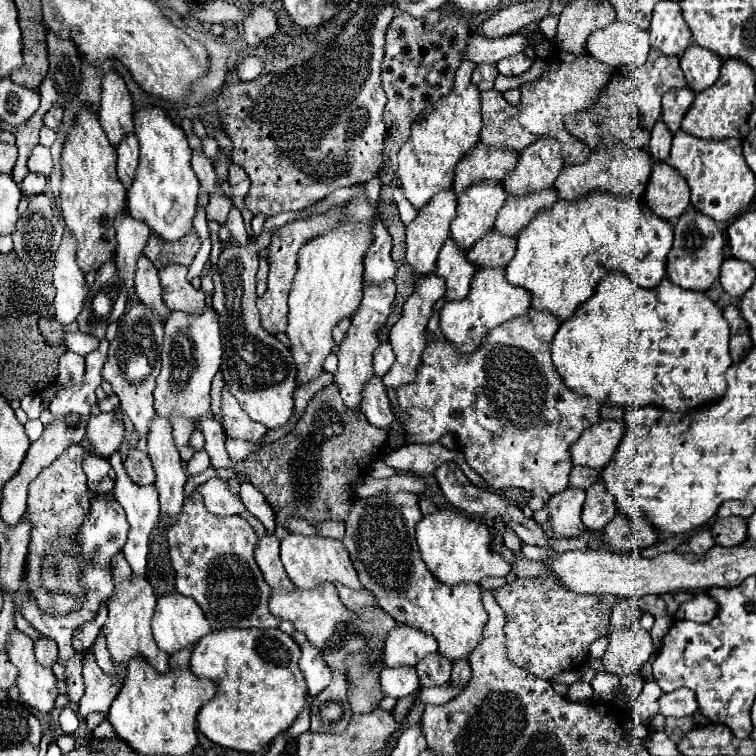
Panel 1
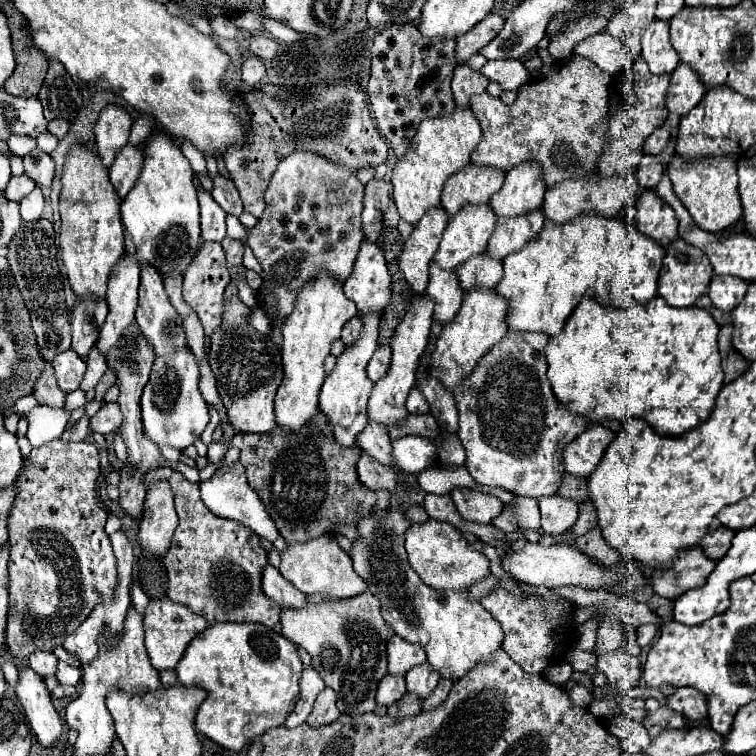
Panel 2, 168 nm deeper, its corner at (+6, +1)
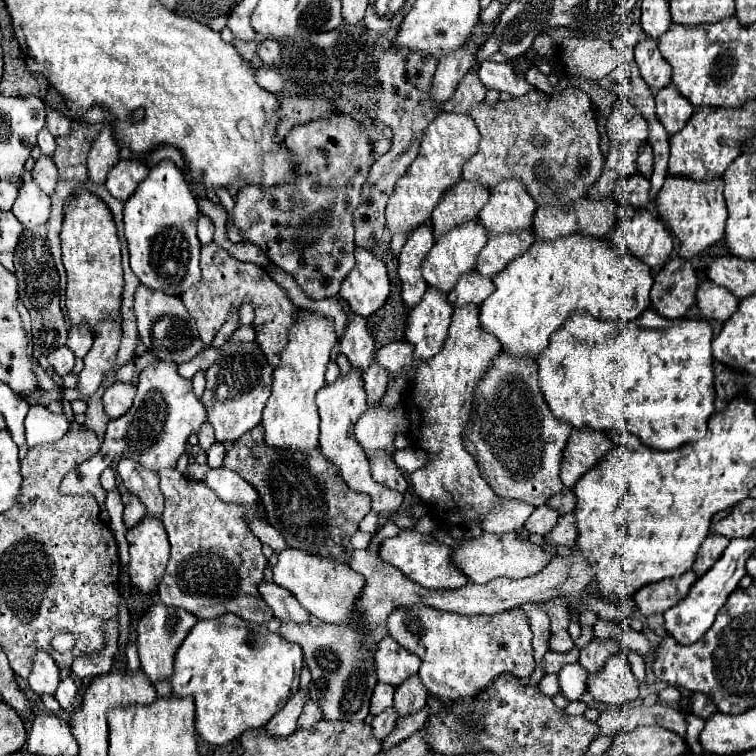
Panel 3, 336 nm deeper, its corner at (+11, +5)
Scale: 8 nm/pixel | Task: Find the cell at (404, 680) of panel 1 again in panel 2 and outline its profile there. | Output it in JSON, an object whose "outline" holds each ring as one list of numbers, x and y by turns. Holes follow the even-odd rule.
{"outline":[[386,674,382,682,378,684,376,702,382,706,390,706,392,702,398,702,406,694,406,682,402,674]]}

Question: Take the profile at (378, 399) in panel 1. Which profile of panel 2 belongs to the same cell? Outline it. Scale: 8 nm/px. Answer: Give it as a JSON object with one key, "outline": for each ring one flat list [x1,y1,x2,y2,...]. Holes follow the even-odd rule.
{"outline":[[368,422,368,426,362,430,362,434,358,434,358,444,366,454,376,458,380,464,394,466,392,458,390,458,388,430,382,430,382,426,378,426,376,422]]}

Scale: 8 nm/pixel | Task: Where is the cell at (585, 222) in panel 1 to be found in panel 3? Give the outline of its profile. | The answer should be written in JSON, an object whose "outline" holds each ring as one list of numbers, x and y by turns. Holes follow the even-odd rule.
{"outline":[[567,236,557,238,551,242,537,240,525,254,515,258,493,278,495,292,483,302,479,312,481,328,493,334,499,342,503,352,511,354,513,358,537,358,549,344,549,336,553,330,561,328,563,322,575,310,589,312,599,320,619,320,631,322,633,318,641,316,649,308,649,290,653,284,653,274,645,262,637,258,625,258,613,250,613,244,599,238,589,236]]}

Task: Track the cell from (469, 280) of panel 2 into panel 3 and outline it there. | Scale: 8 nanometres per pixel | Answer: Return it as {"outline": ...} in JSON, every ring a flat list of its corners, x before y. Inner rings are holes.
{"outline":[[475,270,467,272,461,276,461,280,457,282,457,286,447,294,447,300,453,308,461,308,461,306,481,306,483,300,495,290,493,282,489,278,483,278,481,274,477,274]]}

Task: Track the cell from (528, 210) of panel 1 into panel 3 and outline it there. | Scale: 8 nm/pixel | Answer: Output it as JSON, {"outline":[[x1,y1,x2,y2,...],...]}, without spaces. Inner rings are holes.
{"outline":[[523,230,519,234,491,236,487,246,477,256,477,268,475,270,485,278,493,278,513,258,521,256,533,242,535,242,535,236,531,230]]}

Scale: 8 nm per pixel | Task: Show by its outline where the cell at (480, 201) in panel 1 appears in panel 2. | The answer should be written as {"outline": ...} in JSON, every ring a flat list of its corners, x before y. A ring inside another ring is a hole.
{"outline":[[464,206,450,218,434,260,446,270,456,270,470,256,486,250,494,224,492,206]]}

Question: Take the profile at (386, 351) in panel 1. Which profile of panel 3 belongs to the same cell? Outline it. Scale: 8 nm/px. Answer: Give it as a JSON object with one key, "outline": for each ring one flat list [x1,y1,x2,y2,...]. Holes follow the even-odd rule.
{"outline":[[373,362,371,368,367,368,363,372,363,384,365,384,365,392,367,392,369,406,375,406,385,396,387,382,389,382,387,370,381,368,377,362]]}

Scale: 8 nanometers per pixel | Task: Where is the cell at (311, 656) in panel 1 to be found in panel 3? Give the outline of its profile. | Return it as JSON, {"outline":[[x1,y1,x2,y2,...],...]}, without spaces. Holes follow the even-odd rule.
{"outline":[[305,692,293,694,293,698,265,724,265,734,267,736,277,736,283,738,287,734,293,734,297,730,297,716,301,714,305,704]]}

